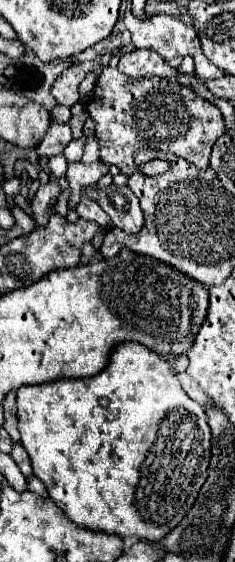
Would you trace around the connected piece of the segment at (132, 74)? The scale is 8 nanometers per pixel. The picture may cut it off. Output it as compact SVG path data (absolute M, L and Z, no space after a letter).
M133 50L133 52L127 52L127 54L123 54L119 58L119 66L117 68L125 76L129 76L129 78L149 78L149 76L173 78L173 80L177 80L183 86L191 86L193 80L195 80L193 74L181 74L179 70L171 68L153 50Z

